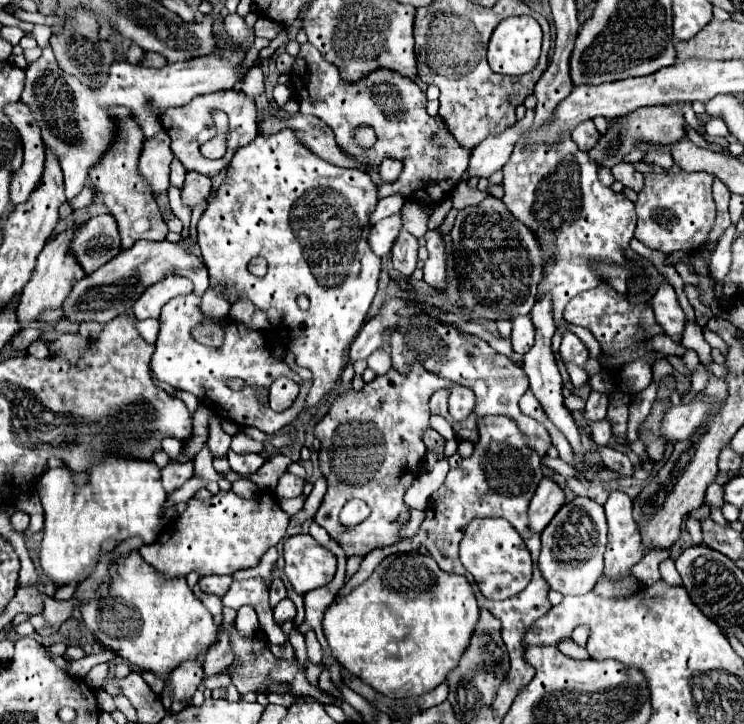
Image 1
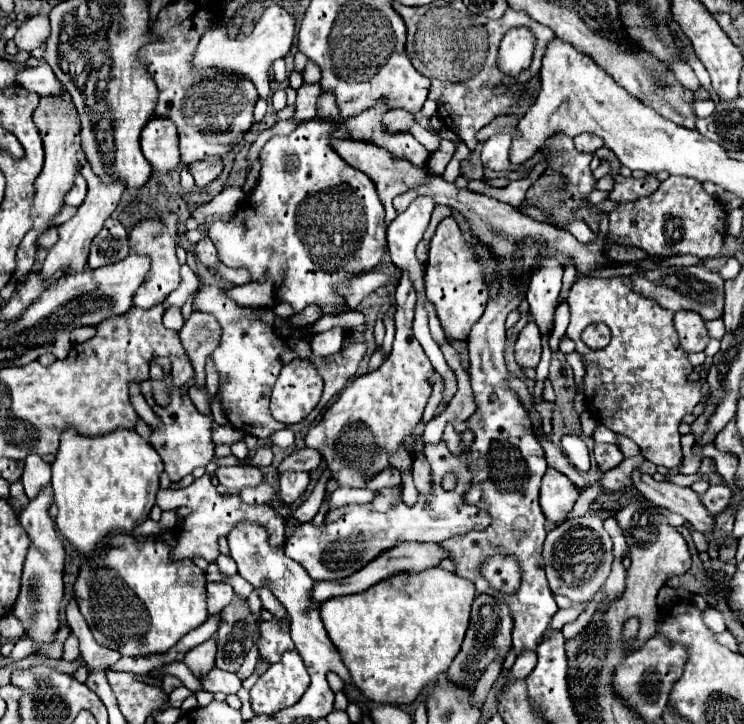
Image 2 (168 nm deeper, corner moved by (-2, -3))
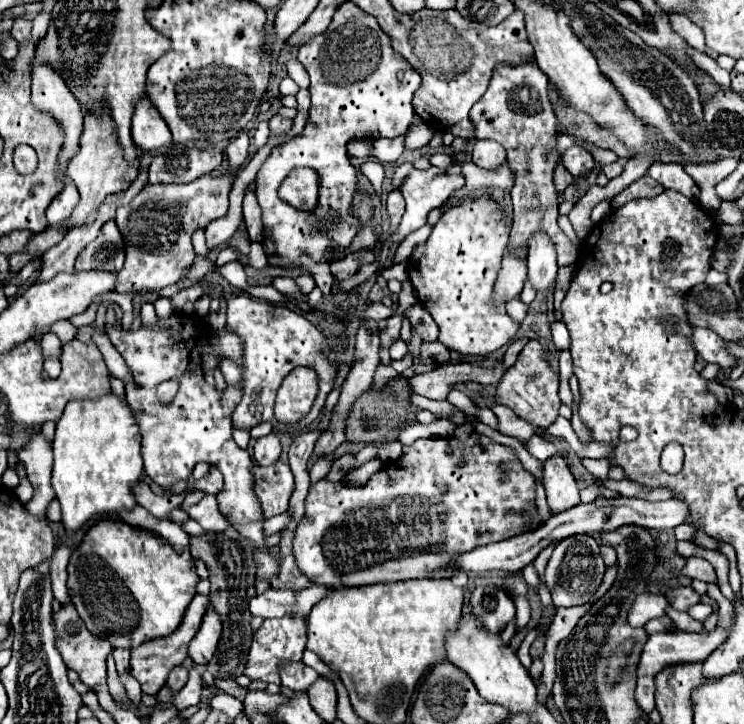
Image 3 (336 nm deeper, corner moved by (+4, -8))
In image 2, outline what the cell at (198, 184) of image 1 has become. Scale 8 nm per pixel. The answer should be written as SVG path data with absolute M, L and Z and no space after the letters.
M222 158L220 160L202 160L196 164L188 164L190 174L196 180L198 188L206 188L220 172L222 172Z

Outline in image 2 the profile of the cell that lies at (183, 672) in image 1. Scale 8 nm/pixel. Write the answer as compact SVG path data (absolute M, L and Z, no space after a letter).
M210 638L204 644L186 652L184 664L196 678L204 678L214 668L214 654L216 654L216 640Z

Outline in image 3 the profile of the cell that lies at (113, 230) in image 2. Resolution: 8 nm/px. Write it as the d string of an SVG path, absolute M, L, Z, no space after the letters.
M114 221L104 223L98 237L78 255L76 271L120 271L124 265L124 239Z

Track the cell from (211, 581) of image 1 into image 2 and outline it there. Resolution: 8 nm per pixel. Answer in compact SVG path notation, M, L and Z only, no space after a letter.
M208 582L206 590L208 590L208 616L220 612L234 598L234 590L228 582Z

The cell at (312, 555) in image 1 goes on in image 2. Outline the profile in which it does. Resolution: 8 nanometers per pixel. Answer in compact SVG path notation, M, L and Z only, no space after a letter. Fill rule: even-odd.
M462 432L462 444L464 444L464 456L456 458L450 454L444 442L438 446L426 446L426 458L432 466L432 494L428 502L420 496L416 506L406 506L400 498L400 494L394 492L394 488L380 490L378 498L370 504L346 504L342 508L330 510L326 514L326 522L322 528L312 526L310 522L300 524L300 528L286 540L284 552L288 558L298 560L304 570L310 574L312 580L338 580L344 576L350 576L356 572L356 568L362 568L372 556L378 556L380 550L388 550L404 540L414 542L440 542L456 534L464 534L470 530L486 530L490 524L488 514L480 512L476 506L468 506L462 502L464 492L468 488L468 468L464 464L468 444L472 444L472 432ZM444 474L456 476L456 486L452 490L442 488Z

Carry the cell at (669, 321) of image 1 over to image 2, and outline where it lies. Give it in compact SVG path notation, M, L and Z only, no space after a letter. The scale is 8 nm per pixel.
M690 310L674 312L674 328L678 332L680 346L686 352L702 352L710 340L704 320L696 316L696 312L690 312Z

